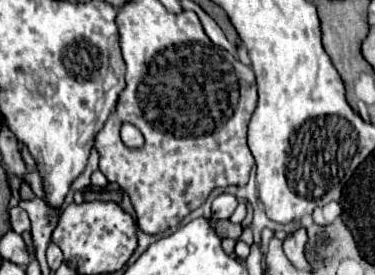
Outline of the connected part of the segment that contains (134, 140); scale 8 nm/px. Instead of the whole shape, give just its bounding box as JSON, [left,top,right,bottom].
[120,126,144,146]

